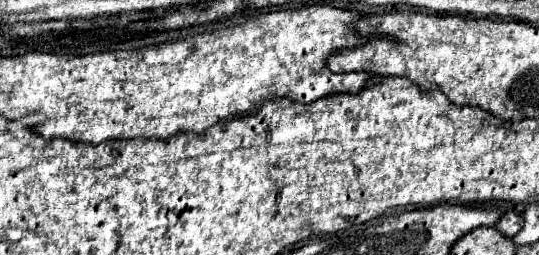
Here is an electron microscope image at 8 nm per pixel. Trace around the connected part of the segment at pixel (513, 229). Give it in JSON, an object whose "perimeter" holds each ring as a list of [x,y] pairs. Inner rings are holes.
{"perimeter":[[[507,211],[501,215],[499,223],[495,225],[505,237],[513,237],[517,233],[517,229],[521,229],[521,215],[513,213],[513,211]]]}

